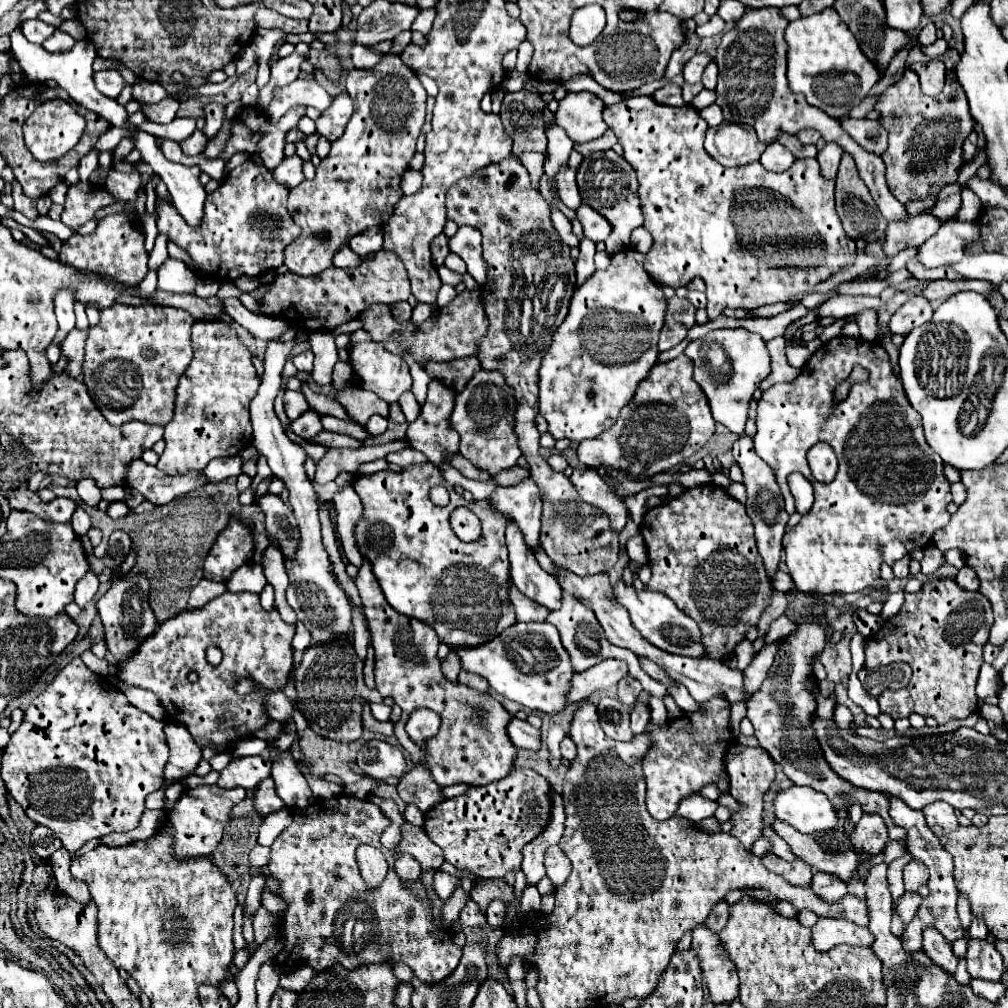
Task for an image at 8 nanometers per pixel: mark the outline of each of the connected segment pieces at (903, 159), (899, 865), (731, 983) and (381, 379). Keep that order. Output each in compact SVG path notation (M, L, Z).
M907 67L905 75L891 87L887 87L881 93L881 99L877 101L875 109L881 113L881 125L889 131L889 149L881 155L885 169L887 169L887 185L891 187L891 193L901 201L907 203L911 199L923 199L929 193L939 193L943 189L943 183L957 181L959 167L961 167L961 145L965 137L973 131L975 119L971 119L967 97L963 87L955 79L947 79L945 89L937 97L927 97L921 93L919 77L917 73Z
M905 853L901 859L895 859L891 865L889 865L889 869L887 869L887 881L889 881L889 891L891 891L891 897L893 897L893 911L897 909L897 899L905 893L905 889L903 889L903 867L907 865L907 863L911 863L911 859L915 859L915 857L911 857L909 853Z
M705 925L693 929L691 949L699 955L703 977L707 981L709 999L719 1005L731 1005L739 995L739 979L735 965L731 959L725 959L723 951L719 951L719 937Z
M357 341L349 353L359 387L373 391L387 403L395 403L401 393L411 389L411 373L407 363L389 353L383 343Z

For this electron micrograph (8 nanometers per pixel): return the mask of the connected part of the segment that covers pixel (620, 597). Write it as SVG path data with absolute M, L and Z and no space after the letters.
M619 581L615 587L615 597L617 601L627 607L629 611L629 617L635 625L635 629L649 641L653 643L655 647L667 651L667 653L675 653L675 655L685 655L685 657L697 657L697 659L703 659L707 655L707 651L703 649L701 645L701 631L699 631L699 625L689 617L689 615L683 615L681 609L677 609L677 605L667 597L667 595L661 595L661 593L653 593L653 591L639 591L639 595L635 593L633 587L627 587L623 581Z

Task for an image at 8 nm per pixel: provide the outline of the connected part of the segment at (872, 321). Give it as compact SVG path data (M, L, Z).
M864 310L855 316L860 336L865 341L874 342L878 334L878 319L875 310Z

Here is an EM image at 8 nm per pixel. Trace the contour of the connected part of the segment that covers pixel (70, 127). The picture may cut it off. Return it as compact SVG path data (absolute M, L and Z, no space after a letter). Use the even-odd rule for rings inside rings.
M47 99L29 115L29 119L23 125L25 145L29 147L29 151L33 153L35 159L55 161L77 145L77 141L83 135L83 129L85 129L85 119L81 115L77 115L77 111L67 101Z

